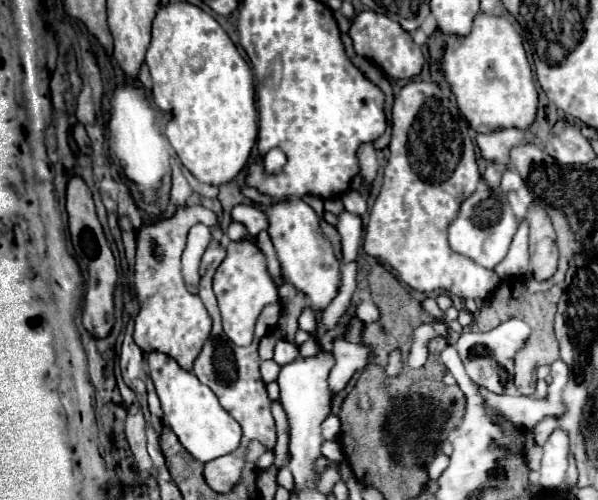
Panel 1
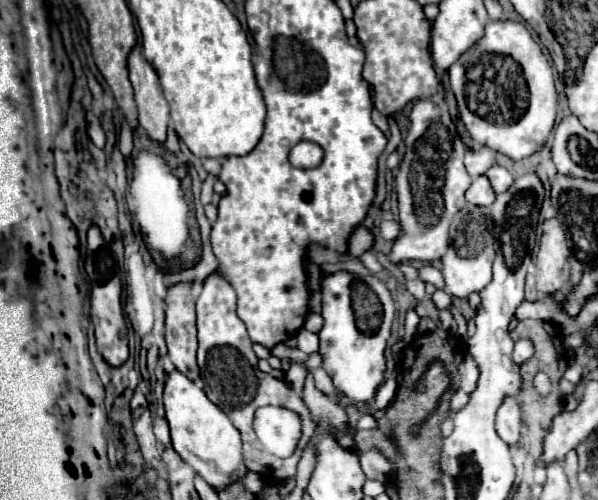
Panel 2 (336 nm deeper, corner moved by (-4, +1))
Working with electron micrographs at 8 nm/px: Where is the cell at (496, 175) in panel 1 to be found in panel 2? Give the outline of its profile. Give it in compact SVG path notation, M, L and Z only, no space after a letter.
M479 176L473 180L473 184L469 186L467 194L465 194L467 202L477 204L477 206L489 206L495 202L495 190L489 184L487 176Z

